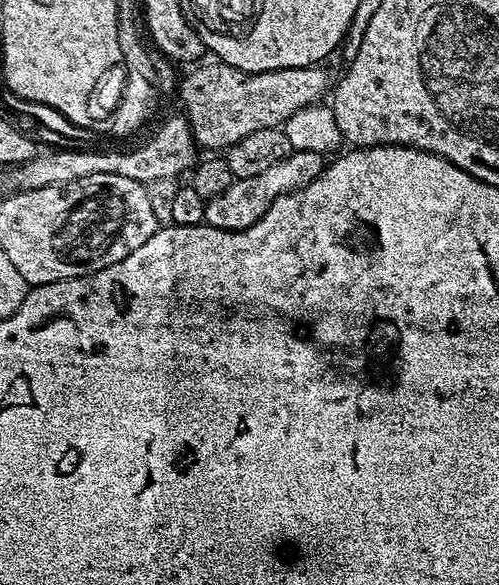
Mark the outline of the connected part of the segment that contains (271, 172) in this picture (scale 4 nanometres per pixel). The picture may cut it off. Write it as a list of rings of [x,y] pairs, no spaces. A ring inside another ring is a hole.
[[[293,152],[282,162],[268,167],[262,174],[254,174],[254,178],[233,179],[232,185],[222,190],[222,194],[205,203],[204,223],[211,228],[221,228],[231,232],[254,226],[254,222],[258,222],[258,218],[266,214],[266,210],[279,196],[284,196],[287,192],[295,192],[298,186],[320,175],[325,167],[325,157],[319,152]]]

